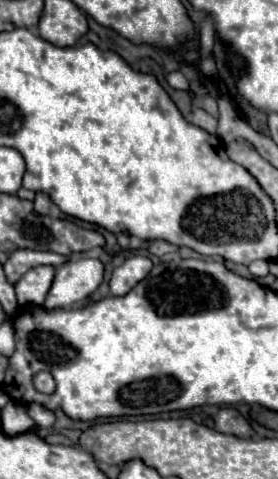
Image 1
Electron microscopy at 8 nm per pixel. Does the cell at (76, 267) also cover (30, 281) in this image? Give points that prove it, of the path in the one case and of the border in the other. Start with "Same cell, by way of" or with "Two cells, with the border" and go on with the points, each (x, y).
Two cells, with the border (43, 307), (43, 304), (47, 299), (47, 294), (51, 289), (55, 277), (56, 267)

